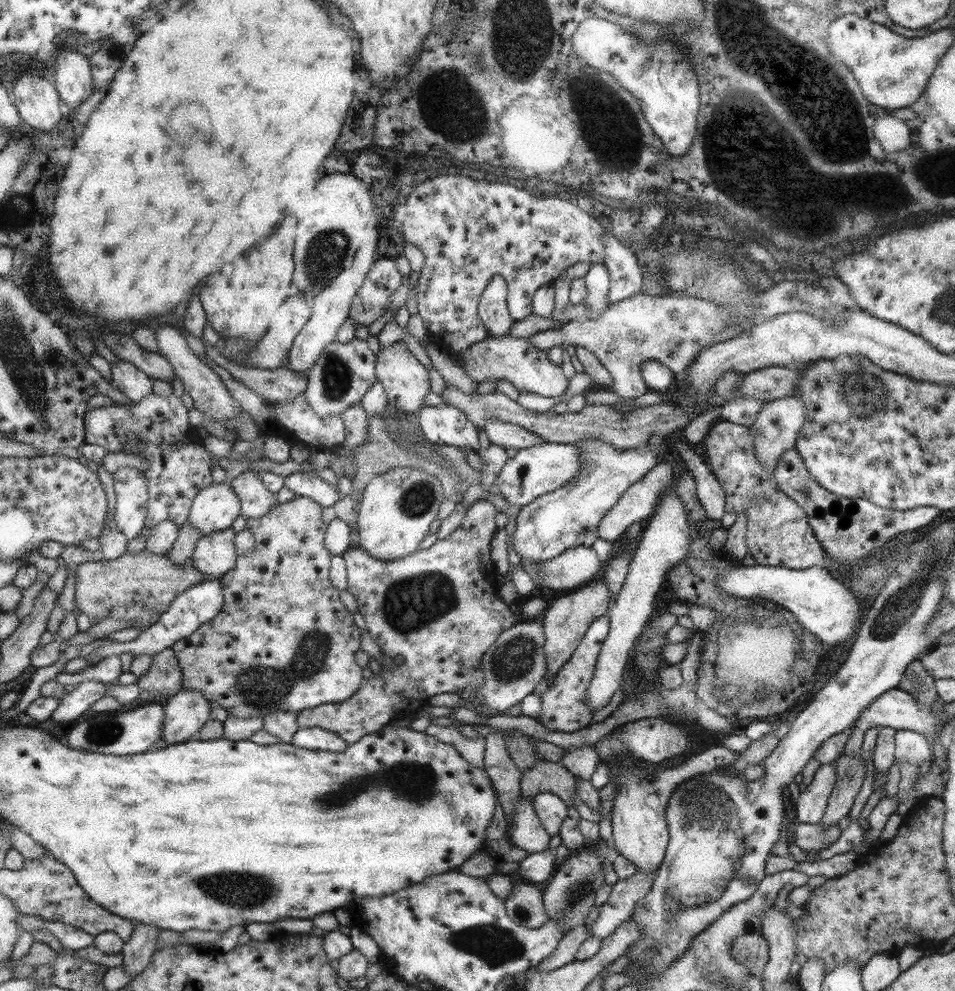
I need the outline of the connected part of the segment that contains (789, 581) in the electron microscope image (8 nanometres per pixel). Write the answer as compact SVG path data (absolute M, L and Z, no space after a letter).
M740 566L716 576L716 585L726 595L738 599L754 597L766 599L787 609L795 618L813 632L826 647L839 646L858 629L858 620L862 613L861 601L850 592L850 588L834 576L830 568L818 566L805 570L792 570L785 567Z

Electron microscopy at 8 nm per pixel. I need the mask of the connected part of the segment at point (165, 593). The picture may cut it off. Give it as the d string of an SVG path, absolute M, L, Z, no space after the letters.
M148 550L138 554L127 552L118 560L89 561L80 565L77 569L76 601L82 613L92 618L137 622L137 626L144 630L157 623L181 592L205 580L204 574L196 570L192 561L176 566L168 560L167 554L154 556Z

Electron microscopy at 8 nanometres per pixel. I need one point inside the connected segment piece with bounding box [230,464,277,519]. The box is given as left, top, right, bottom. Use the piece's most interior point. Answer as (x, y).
(256, 500)

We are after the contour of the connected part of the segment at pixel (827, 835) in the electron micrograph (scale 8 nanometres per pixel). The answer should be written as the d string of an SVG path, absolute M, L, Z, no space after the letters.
M797 824L796 832L792 833L793 844L807 852L824 850L834 844L841 835L837 824L822 828L820 824Z

